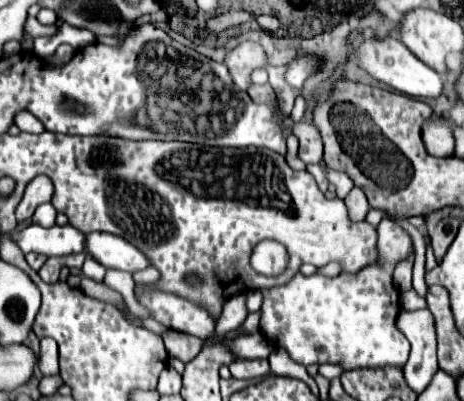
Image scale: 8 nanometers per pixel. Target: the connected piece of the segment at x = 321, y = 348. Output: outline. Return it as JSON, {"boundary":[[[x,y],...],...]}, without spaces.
{"boundary":[[[383,218],[379,222],[377,232],[379,232],[379,244],[377,244],[379,262],[369,268],[363,268],[361,272],[339,274],[335,278],[325,278],[321,274],[313,274],[313,276],[297,274],[285,286],[259,290],[263,294],[259,328],[275,346],[287,350],[293,362],[303,366],[339,364],[343,370],[385,368],[385,366],[403,368],[405,366],[409,356],[409,344],[395,324],[397,312],[399,312],[399,290],[393,284],[393,268],[399,260],[403,260],[411,252],[413,244],[409,234],[389,218]]]}

